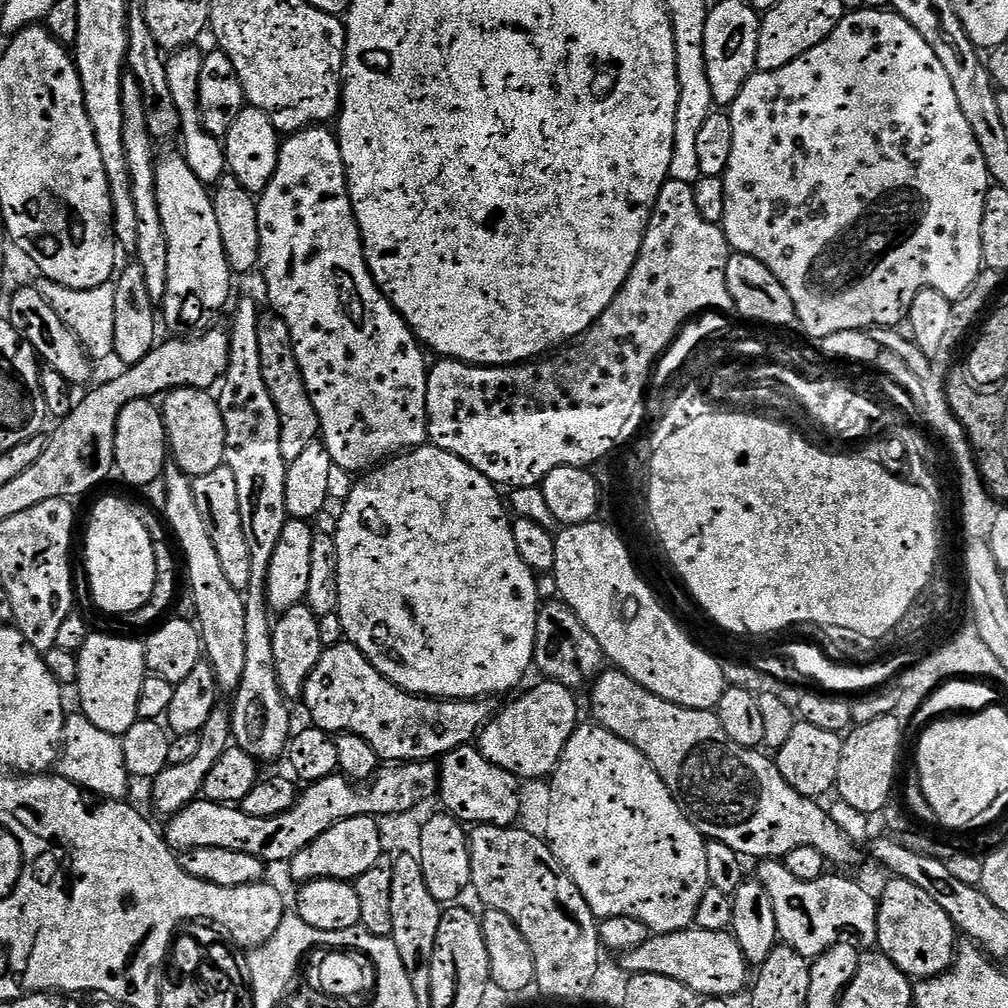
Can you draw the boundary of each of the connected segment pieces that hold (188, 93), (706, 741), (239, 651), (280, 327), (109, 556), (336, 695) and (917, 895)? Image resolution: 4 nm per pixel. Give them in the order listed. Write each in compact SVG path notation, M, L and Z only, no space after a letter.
M189 46L175 49L167 57L165 63L167 85L170 86L170 95L174 98L174 105L178 110L180 119L179 155L184 157L186 166L194 170L194 174L209 186L215 186L226 174L228 159L224 157L224 146L221 137L211 136L204 128L202 114L200 113L200 79L202 78L202 66L204 65L205 53L199 52L199 47Z
M609 670L601 671L600 675L597 676L590 685L590 693L592 692L591 719L599 724L601 728L610 730L614 734L618 734L618 738L630 742L648 759L650 766L654 766L654 770L658 770L662 782L666 782L666 786L670 789L673 796L679 800L680 807L683 808L684 813L688 815L688 820L705 838L708 840L717 840L726 846L730 846L730 850L737 852L741 858L753 856L753 861L756 862L786 857L790 854L790 850L798 850L800 846L810 846L814 850L818 850L818 854L822 854L829 865L852 864L855 862L856 848L852 845L853 837L839 828L837 822L834 822L834 819L830 817L829 809L811 796L799 796L795 790L788 785L786 778L782 778L778 766L769 759L769 757L767 760L767 758L763 756L763 754L765 755L763 751L754 748L740 748L738 742L734 742L730 738L730 734L726 734L726 730L722 730L722 722L718 722L715 711L707 708L683 708L674 702L666 702L666 698L658 698L658 694L654 694L647 686L634 682L624 672L619 670L608 671Z
M176 463L165 465L163 482L167 492L165 506L162 514L166 516L167 527L180 544L179 551L182 560L186 562L188 584L192 592L194 604L194 620L200 630L202 650L212 664L215 672L217 687L221 691L233 693L241 684L242 673L246 664L245 646L245 604L243 595L238 593L219 564L218 554L215 553L214 544L210 541L206 524L202 522L202 514L198 511L192 490L191 477L185 475Z
M261 311L258 318L258 347L258 354L262 357L262 379L266 381L266 390L270 390L270 398L274 398L274 410L278 410L282 458L287 462L300 457L308 446L317 443L320 435L318 414L314 410L314 402L310 402L310 394L294 354L290 326L286 326L277 312Z
M104 496L92 508L92 517L88 520L88 529L84 532L84 572L88 575L88 588L92 591L92 600L104 612L112 616L131 617L150 598L154 590L156 567L154 566L154 546L149 525L140 521L140 516L124 500L116 496Z
M350 643L336 644L325 648L318 666L310 674L304 687L302 705L315 727L329 734L347 734L366 738L374 746L376 755L384 762L432 762L443 758L455 748L471 745L479 737L481 728L488 723L490 711L483 699L441 700L418 696L390 683L361 652Z
M899 878L889 879L884 893L879 893L876 906L876 944L898 970L902 970L913 981L930 980L941 976L952 967L958 951L958 929L946 910L921 890L914 882Z

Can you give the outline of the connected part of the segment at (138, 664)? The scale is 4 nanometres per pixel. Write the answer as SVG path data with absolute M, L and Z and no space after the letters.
M106 633L89 634L86 642L80 647L76 661L78 662L78 678L75 691L80 691L80 708L82 715L98 730L106 730L106 734L124 737L126 730L136 724L138 714L138 694L142 694L142 682L146 675L144 662L144 644L141 641L127 640L124 636L107 636Z

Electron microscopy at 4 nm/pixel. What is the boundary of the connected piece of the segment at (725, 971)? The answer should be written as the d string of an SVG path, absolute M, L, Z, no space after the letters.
M693 926L681 932L652 934L646 942L642 942L642 946L623 953L622 960L625 970L632 976L662 974L662 978L674 978L674 982L682 982L682 986L700 998L732 998L735 992L743 988L745 991L750 980L750 966L731 931L711 932Z

